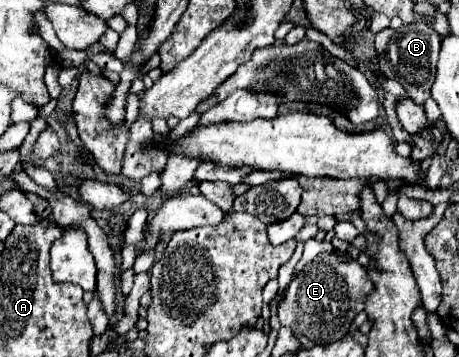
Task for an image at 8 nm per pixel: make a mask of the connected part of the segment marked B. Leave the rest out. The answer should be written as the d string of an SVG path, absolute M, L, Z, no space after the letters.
M425 22L405 24L399 30L385 28L375 34L375 52L379 60L379 70L387 78L397 80L415 104L423 104L431 96L433 78L437 74L439 46L441 46L441 36L433 28L425 26Z

